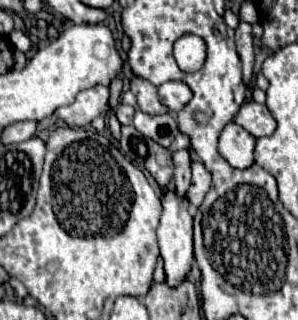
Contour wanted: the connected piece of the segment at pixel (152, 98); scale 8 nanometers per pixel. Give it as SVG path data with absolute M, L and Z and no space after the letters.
M134 77L132 83L130 83L130 91L136 95L138 99L138 109L144 111L144 113L150 113L150 115L156 115L156 113L170 113L158 99L158 93L156 93L156 87L152 83L148 83L146 79L142 77Z

